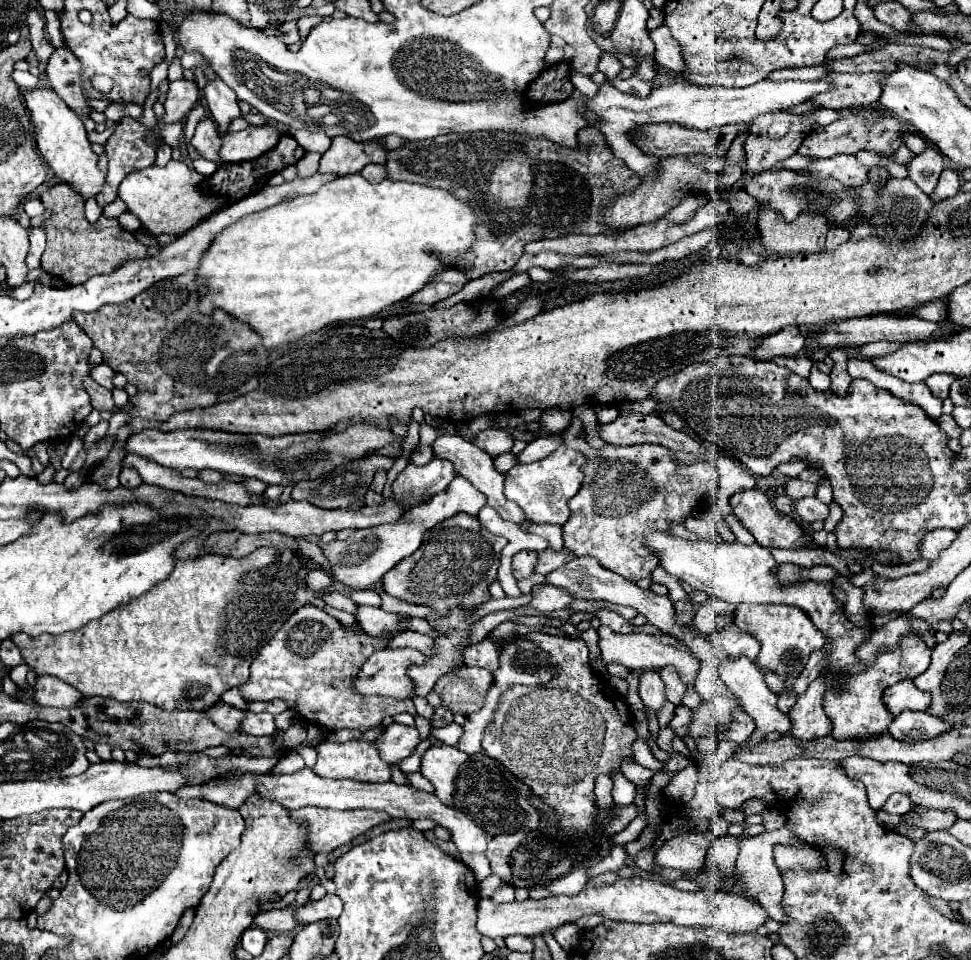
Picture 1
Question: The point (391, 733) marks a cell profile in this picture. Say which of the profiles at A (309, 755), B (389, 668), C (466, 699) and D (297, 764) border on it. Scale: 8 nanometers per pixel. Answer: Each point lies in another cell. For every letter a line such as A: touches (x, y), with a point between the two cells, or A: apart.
A: apart
B: apart
C: apart
D: apart

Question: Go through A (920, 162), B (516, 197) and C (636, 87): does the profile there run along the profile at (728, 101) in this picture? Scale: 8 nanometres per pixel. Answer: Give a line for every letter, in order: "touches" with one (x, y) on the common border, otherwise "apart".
A: apart
B: touches (613, 152)
C: touches (630, 92)

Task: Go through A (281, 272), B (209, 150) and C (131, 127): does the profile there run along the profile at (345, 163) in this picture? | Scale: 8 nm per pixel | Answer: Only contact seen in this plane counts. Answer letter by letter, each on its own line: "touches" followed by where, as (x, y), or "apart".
A: touches (348, 174)
B: apart
C: apart

